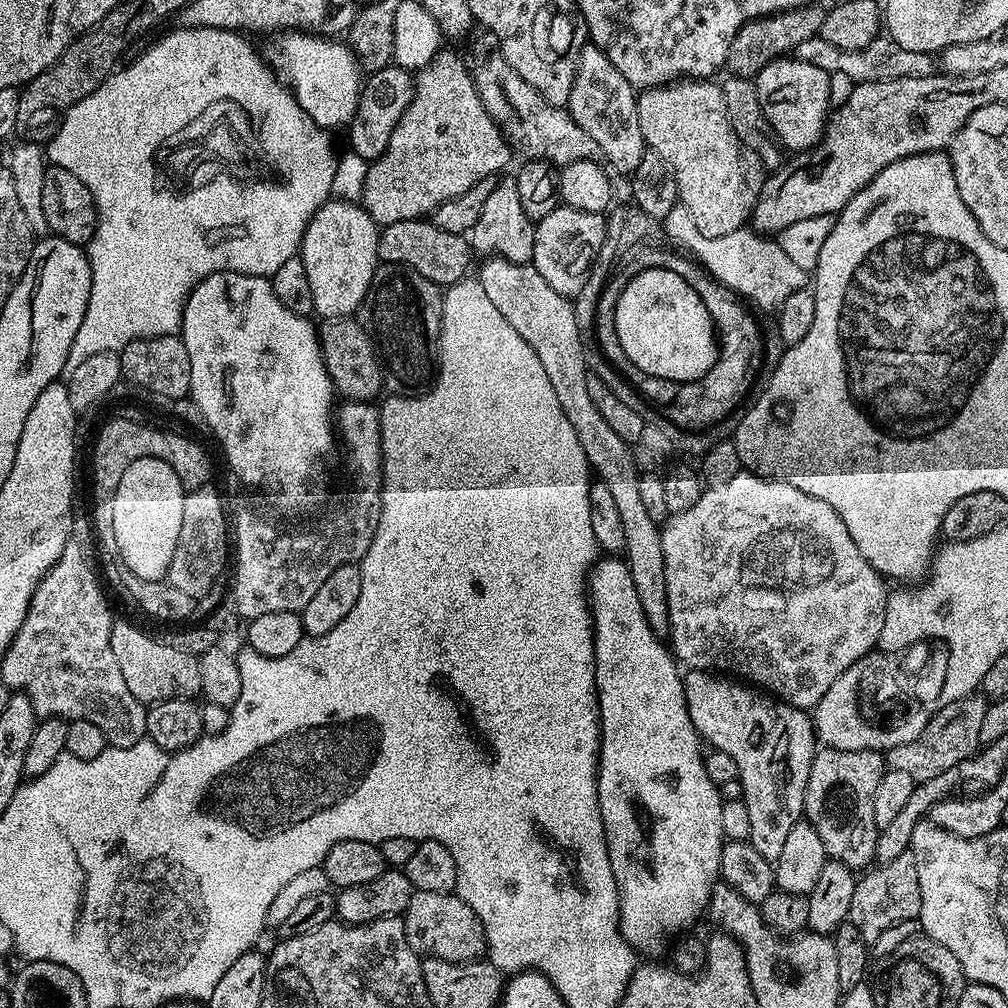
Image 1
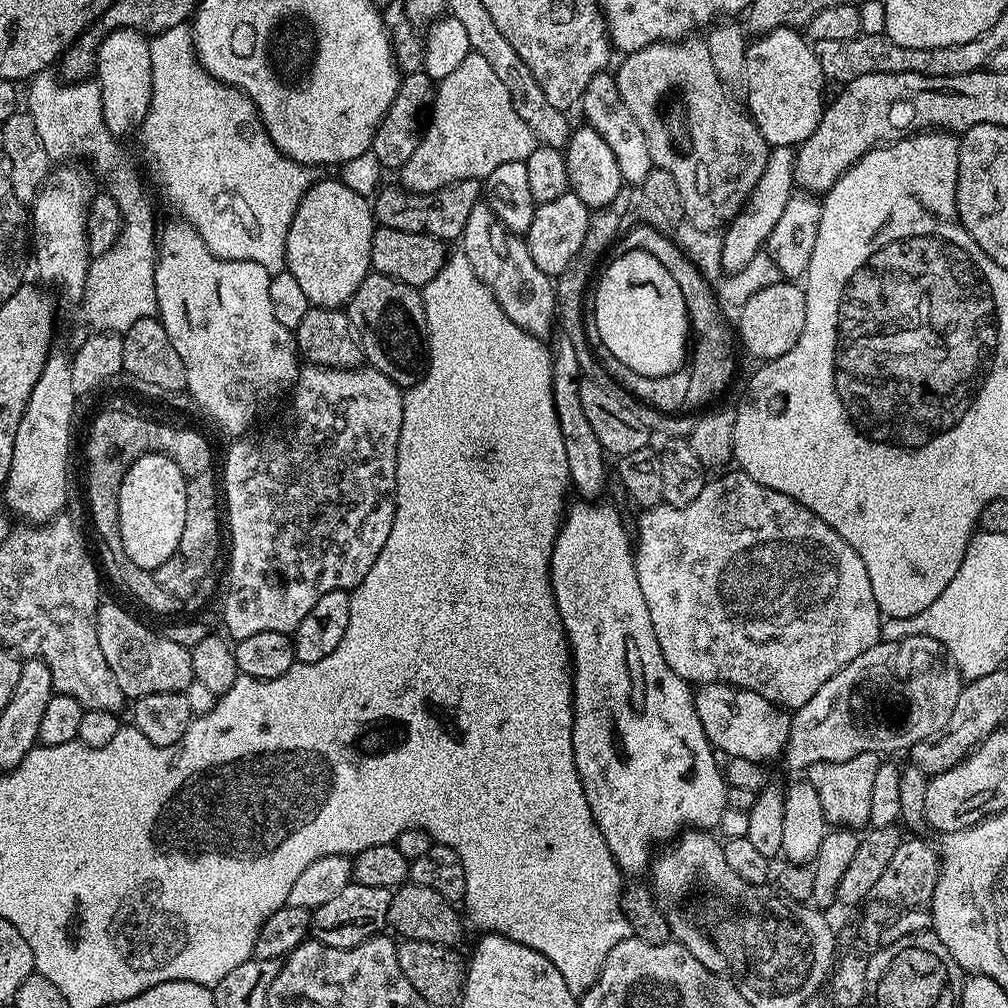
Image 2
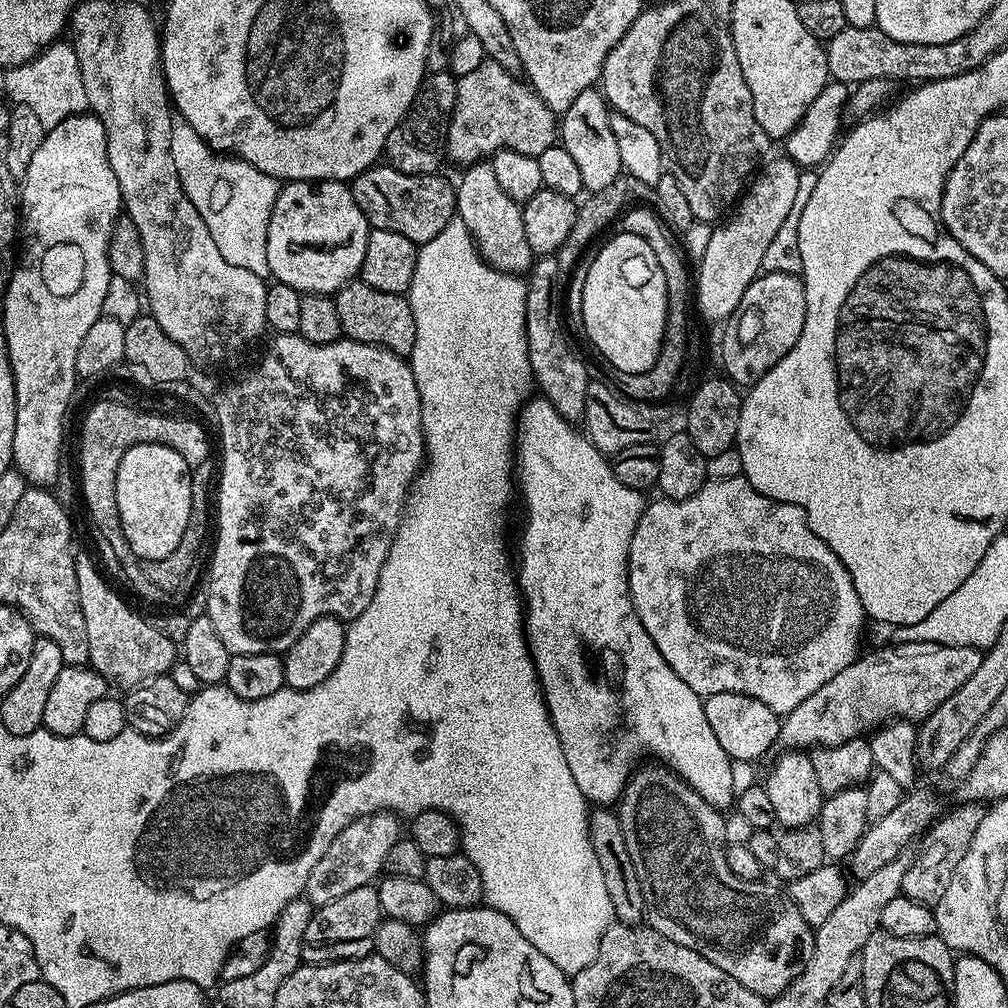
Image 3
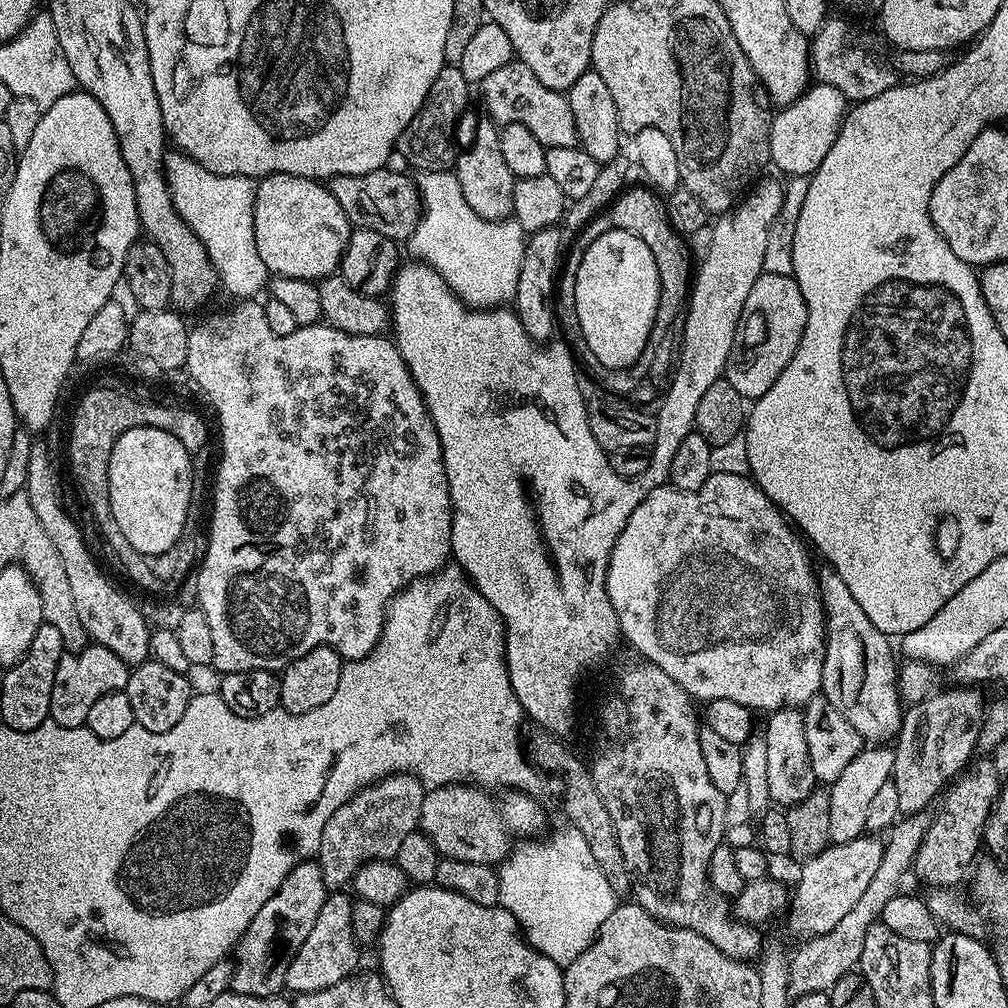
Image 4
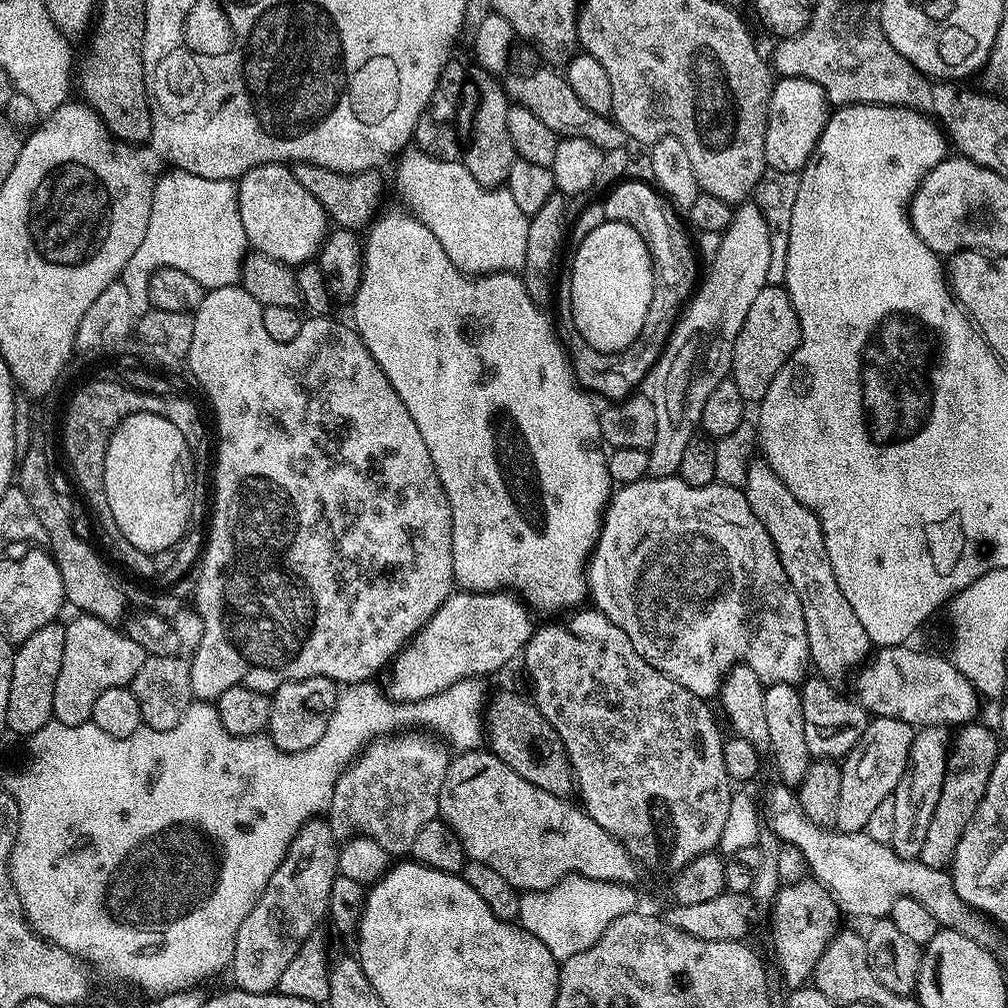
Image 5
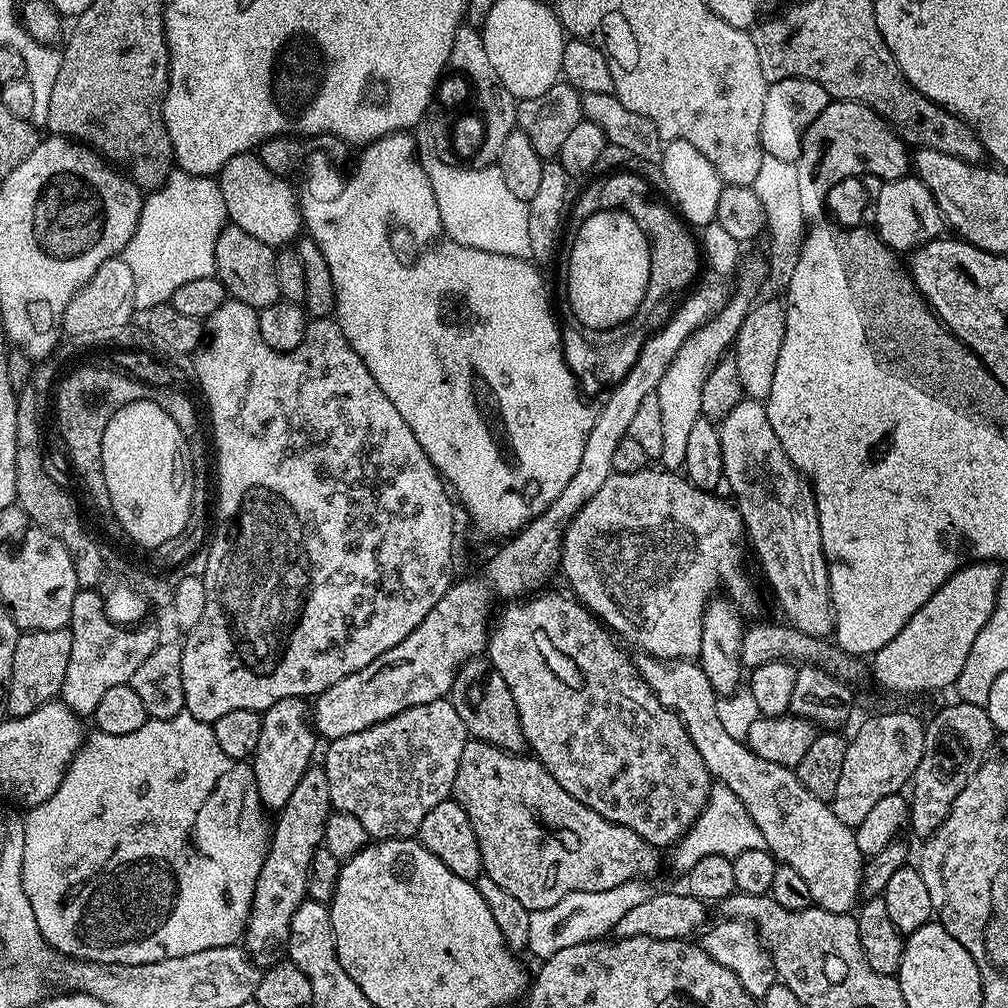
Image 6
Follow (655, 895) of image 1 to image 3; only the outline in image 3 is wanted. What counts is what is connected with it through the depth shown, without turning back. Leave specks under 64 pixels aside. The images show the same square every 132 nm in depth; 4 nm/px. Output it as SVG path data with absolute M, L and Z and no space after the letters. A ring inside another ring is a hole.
M543 398L529 399L518 417L514 460L518 465L520 496L524 499L524 512L528 515L528 521L524 524L524 533L520 536L520 568L518 564L518 587L524 605L524 638L528 641L528 653L532 656L540 679L540 689L544 692L550 722L558 734L558 742L562 742L562 755L566 758L566 763L570 765L570 774L574 774L574 782L578 790L582 790L584 799L589 805L615 805L628 784L628 777L637 767L636 759L643 752L649 752L652 755L649 757L655 758L659 763L671 768L673 772L677 772L692 789L702 794L702 798L706 798L706 802L710 802L710 806L721 810L731 809L737 799L730 770L733 759L726 754L726 750L722 750L722 746L718 746L718 738L714 735L710 722L706 722L703 699L694 690L690 690L690 686L686 686L686 682L682 682L682 678L678 678L678 674L670 670L670 662L666 662L666 658L658 654L658 646L654 646L654 638L646 634L634 610L632 600L628 597L628 547L634 538L634 530L638 526L638 514L646 507L645 493L633 488L623 488L622 482L613 480L609 457L596 449L592 441L573 421L562 418L562 414L554 410L551 402Z

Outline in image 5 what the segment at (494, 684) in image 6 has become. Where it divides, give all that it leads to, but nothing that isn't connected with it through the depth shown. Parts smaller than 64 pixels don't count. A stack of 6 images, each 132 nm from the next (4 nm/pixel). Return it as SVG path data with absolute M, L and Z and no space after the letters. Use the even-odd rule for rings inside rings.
M506 690L498 693L485 705L482 714L482 728L487 747L502 758L514 774L526 778L526 782L534 782L542 790L555 796L567 797L574 788L572 767L566 754L566 746L562 746L562 738L547 722L545 716L538 711L535 703Z

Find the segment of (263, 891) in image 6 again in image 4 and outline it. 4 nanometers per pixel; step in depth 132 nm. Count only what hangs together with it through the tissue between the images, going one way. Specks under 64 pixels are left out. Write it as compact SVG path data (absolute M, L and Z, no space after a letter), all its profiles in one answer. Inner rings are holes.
M309 858L294 866L266 906L254 914L254 922L250 922L236 944L231 991L251 996L281 995L285 991L286 970L290 970L290 962L294 954L298 954L298 946L306 942L306 934L310 934L318 918L318 910L322 910L322 902L326 902L329 894L330 889L315 859Z

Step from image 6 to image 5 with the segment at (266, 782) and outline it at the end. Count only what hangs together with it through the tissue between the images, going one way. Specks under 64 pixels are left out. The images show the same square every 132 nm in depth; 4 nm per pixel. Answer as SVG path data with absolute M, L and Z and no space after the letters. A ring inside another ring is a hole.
M315 676L302 678L294 682L286 682L271 693L270 718L268 719L267 735L272 745L279 752L305 752L326 730L329 718L336 705L338 685L330 678Z

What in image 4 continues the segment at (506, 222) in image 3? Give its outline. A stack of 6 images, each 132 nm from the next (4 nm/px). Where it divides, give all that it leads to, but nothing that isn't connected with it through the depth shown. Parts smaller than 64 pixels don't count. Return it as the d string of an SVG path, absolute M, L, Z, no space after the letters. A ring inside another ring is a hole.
M481 118L476 124L476 133L472 136L472 145L465 152L463 149L457 155L454 171L458 178L458 186L462 186L462 198L466 198L466 206L470 206L470 210L474 210L474 214L478 214L487 220L505 221L512 216L514 186L516 185L517 179L510 174L510 166L506 166L506 162L502 159L502 149L498 146L499 137L500 128L496 121Z

